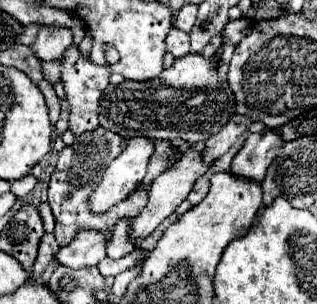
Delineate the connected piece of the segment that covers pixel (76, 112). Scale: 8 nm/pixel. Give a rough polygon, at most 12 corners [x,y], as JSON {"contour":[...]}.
{"contour":[[73,43],[61,59],[69,131],[99,127],[111,71]]}

